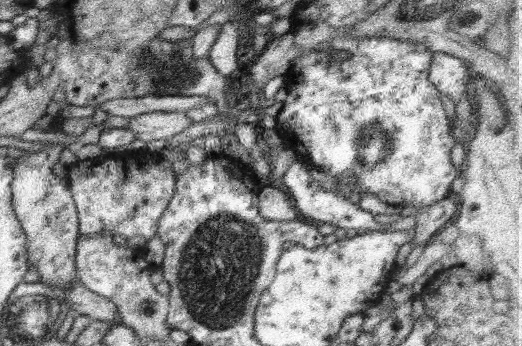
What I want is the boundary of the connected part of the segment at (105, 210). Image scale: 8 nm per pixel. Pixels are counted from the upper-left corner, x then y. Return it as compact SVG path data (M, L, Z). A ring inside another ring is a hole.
M127 154L121 158L88 158L67 166L65 182L71 189L78 212L80 234L109 232L114 236L131 238L143 236L147 242L157 234L159 217L176 191L173 170L145 170L145 166L125 166Z

